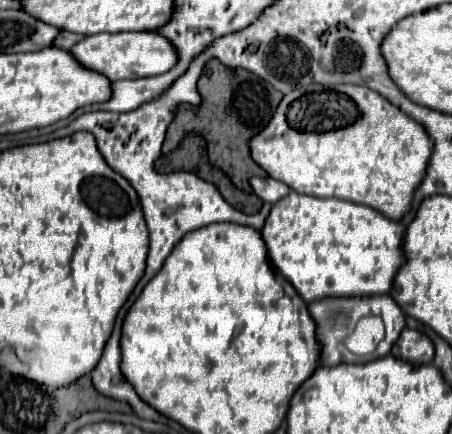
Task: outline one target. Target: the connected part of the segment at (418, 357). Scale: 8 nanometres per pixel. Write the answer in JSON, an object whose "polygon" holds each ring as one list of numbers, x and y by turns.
{"polygon":[[404,328,402,336,392,348,392,356,412,364,430,364,434,358,434,344,426,334]]}

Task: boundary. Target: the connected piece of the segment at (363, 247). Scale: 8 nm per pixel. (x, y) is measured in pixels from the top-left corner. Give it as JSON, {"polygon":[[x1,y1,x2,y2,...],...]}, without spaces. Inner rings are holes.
{"polygon":[[290,192,286,198,276,202,262,228,262,238,266,242,272,266,298,290,306,304,322,300,326,296,390,294,394,276,406,262,406,256,402,252,404,234,406,228,400,222,374,212,368,206,358,206,354,202,338,198,314,198,298,192]]}

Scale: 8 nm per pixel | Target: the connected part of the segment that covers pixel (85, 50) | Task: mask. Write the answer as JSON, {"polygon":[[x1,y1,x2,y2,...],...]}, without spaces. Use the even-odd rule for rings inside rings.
{"polygon":[[118,32,118,34,92,34,80,40,72,54,80,64,90,70,102,72,110,80,124,80,124,78,144,78,144,76,158,76,168,72,178,64,178,52,174,52,174,44,158,36,158,32]]}

